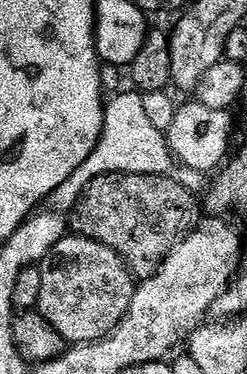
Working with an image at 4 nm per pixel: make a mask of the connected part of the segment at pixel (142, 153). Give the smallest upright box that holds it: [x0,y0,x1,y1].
[59,90,205,202]

